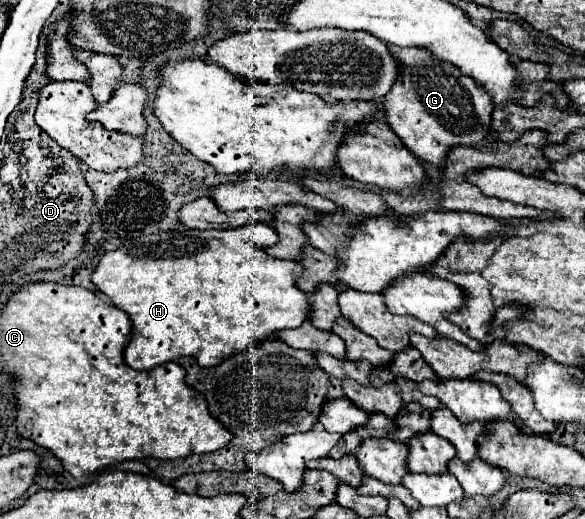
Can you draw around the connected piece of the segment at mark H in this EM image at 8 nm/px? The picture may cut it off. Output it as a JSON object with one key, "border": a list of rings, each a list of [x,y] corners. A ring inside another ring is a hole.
{"border":[[[260,221],[224,231],[190,231],[180,225],[166,233],[142,235],[108,251],[94,269],[92,283],[112,305],[128,313],[132,321],[130,341],[124,347],[124,363],[132,369],[146,371],[182,355],[190,355],[200,367],[214,367],[222,363],[222,359],[236,355],[236,351],[246,351],[258,339],[268,339],[274,337],[276,331],[302,325],[302,321],[310,317],[310,303],[308,295],[294,283],[304,267],[298,261],[270,257],[264,247],[276,241],[278,235],[274,229]]]}

